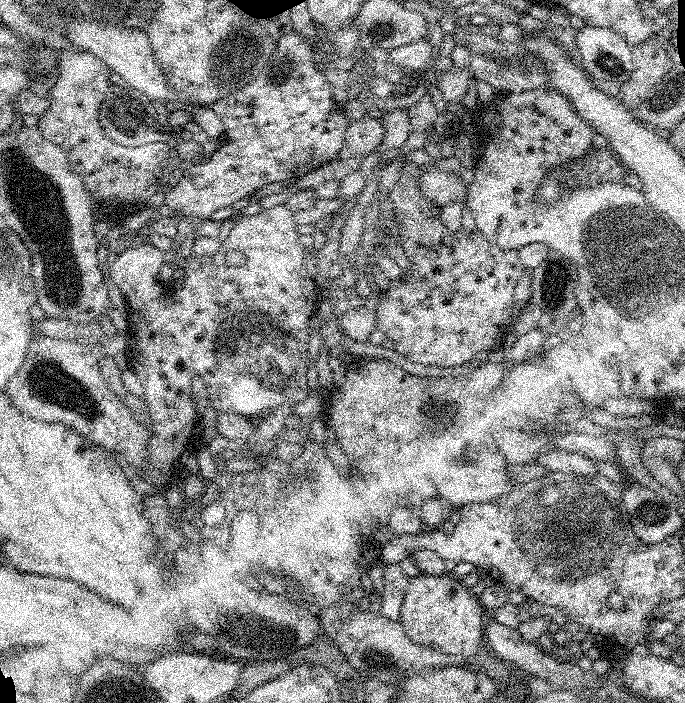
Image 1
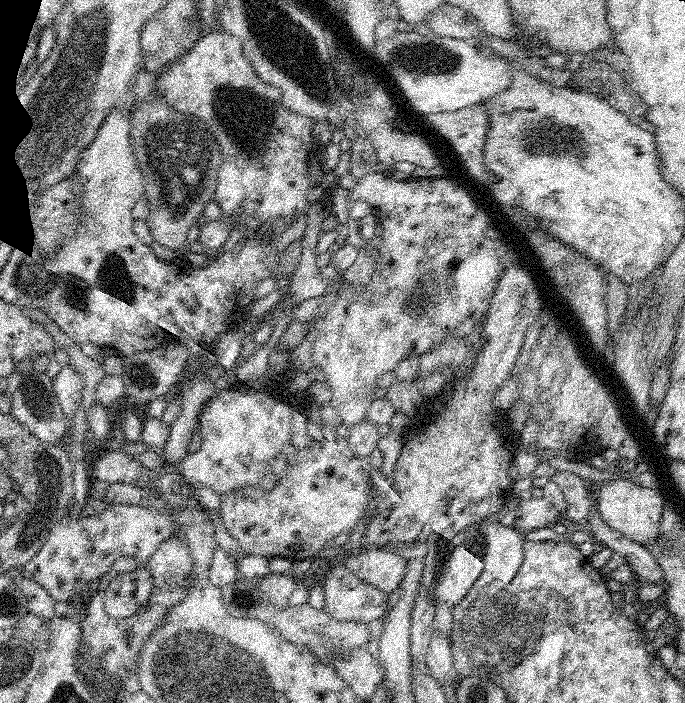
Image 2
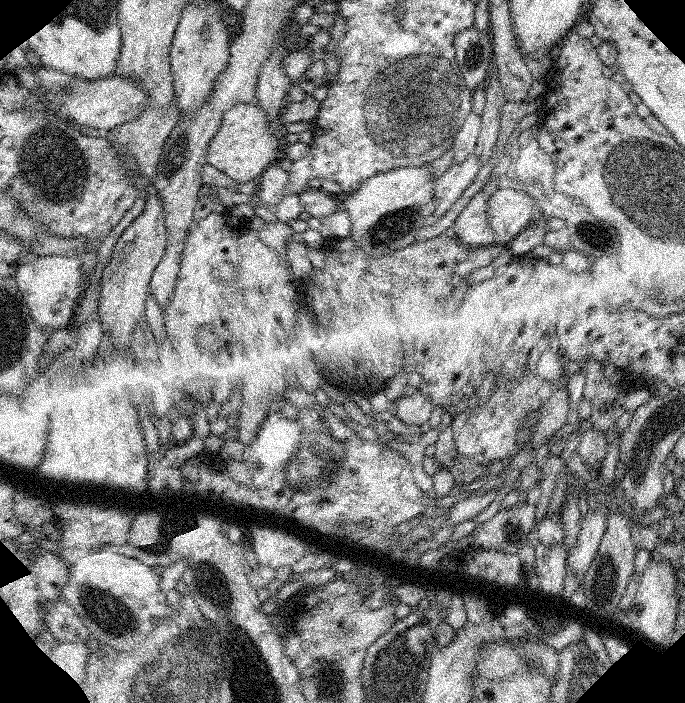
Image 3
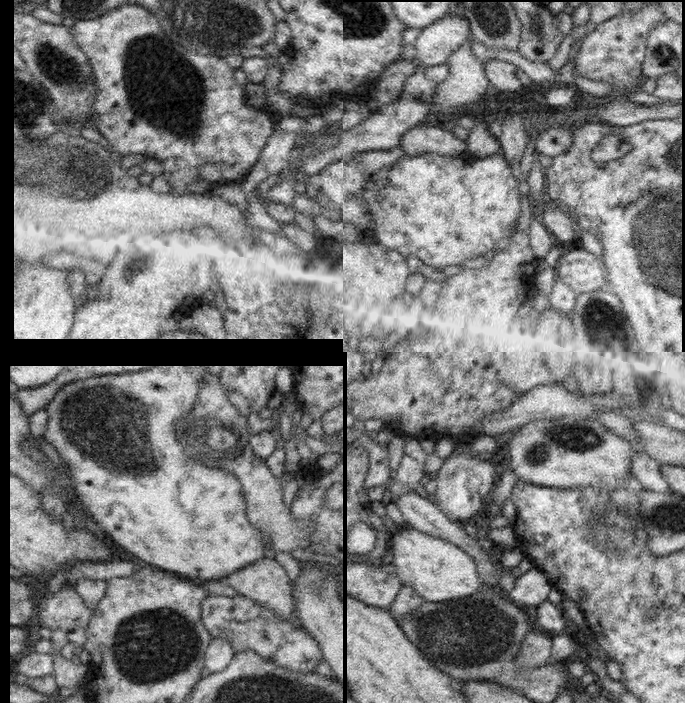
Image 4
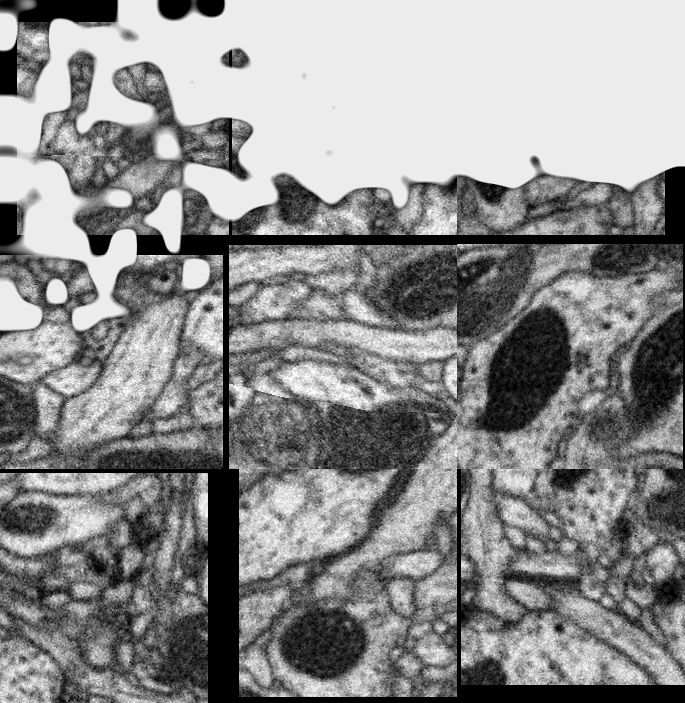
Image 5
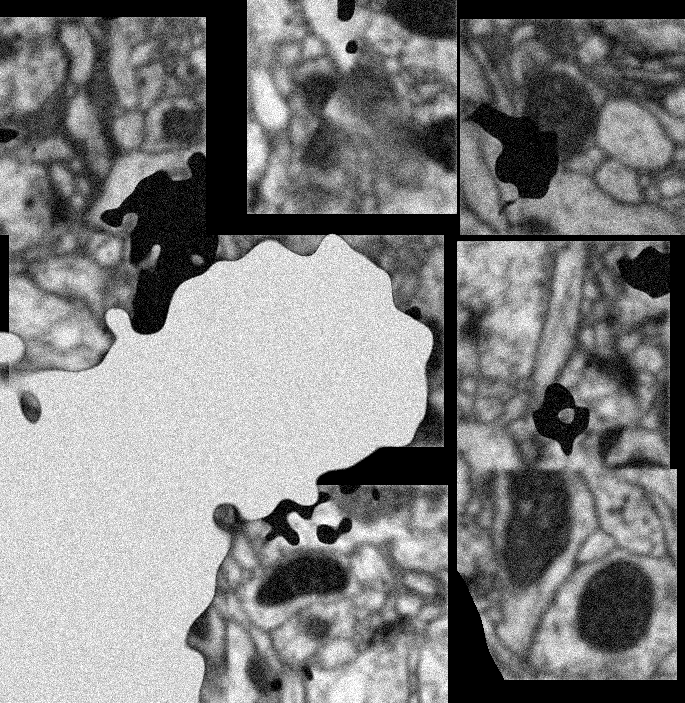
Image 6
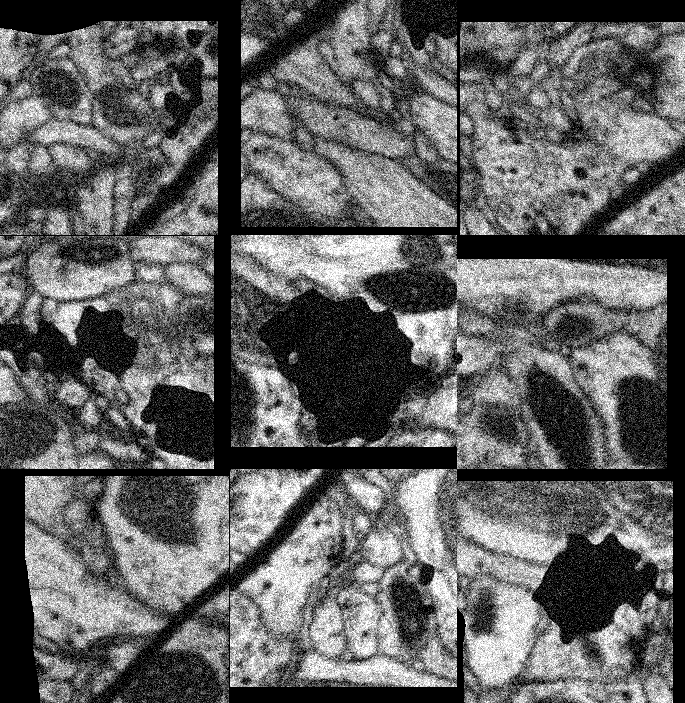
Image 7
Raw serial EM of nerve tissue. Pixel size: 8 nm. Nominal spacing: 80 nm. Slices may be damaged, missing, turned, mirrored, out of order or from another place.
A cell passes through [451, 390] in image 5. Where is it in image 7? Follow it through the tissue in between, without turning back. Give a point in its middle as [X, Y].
[500, 625]

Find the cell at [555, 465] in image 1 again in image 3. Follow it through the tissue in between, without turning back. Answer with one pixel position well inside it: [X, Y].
[463, 146]

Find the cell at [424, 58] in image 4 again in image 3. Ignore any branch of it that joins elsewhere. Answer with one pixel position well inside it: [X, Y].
[591, 530]

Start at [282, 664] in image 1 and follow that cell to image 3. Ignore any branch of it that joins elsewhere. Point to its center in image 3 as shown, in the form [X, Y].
[5, 211]

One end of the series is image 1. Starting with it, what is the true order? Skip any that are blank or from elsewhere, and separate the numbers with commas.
1, 3, 2, 7, 4, 6, 5

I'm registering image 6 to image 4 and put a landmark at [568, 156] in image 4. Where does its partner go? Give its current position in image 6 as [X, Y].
[34, 90]

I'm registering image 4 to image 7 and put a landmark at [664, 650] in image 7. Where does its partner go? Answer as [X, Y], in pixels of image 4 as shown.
[218, 315]

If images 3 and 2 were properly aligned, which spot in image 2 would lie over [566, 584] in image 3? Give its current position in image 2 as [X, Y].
[65, 365]

